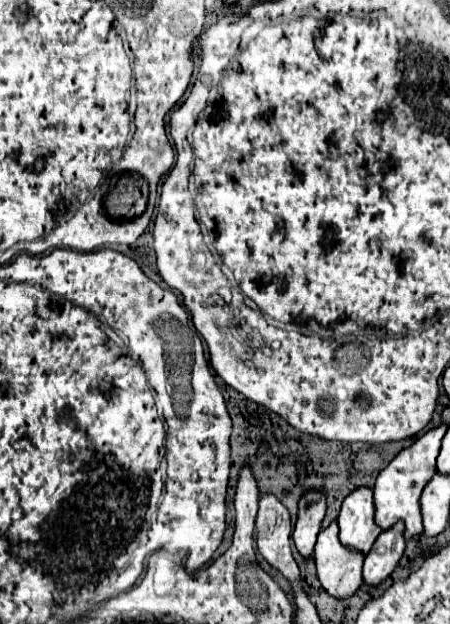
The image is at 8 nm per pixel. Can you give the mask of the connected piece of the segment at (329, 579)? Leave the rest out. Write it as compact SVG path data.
M337 520L319 532L313 556L317 562L319 582L331 596L349 598L357 592L363 582L363 554L357 554L357 550L349 550L349 546L341 544Z

